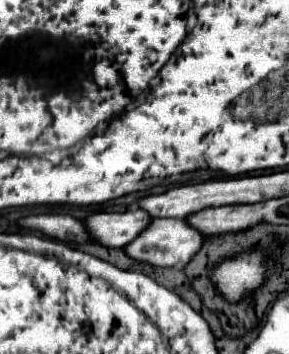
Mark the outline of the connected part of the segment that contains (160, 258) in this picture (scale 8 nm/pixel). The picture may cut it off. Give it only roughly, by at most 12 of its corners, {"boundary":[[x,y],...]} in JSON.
{"boundary":[[152,219],[132,259],[184,267],[204,247],[186,219]]}

